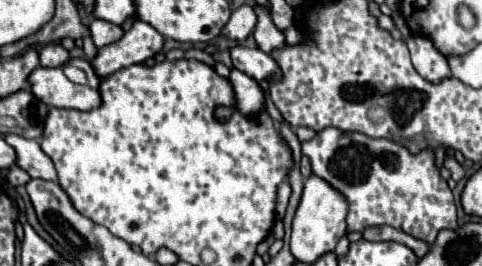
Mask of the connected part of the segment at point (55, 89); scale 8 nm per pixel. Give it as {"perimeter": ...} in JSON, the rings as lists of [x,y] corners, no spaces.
{"perimeter":[[[71,59],[71,65],[85,67],[89,75],[87,85],[73,83],[65,77],[63,67],[37,67],[31,75],[31,91],[37,99],[45,101],[51,107],[59,109],[77,109],[77,111],[91,111],[101,105],[99,93],[99,77],[95,75],[91,63],[87,59]]]}

